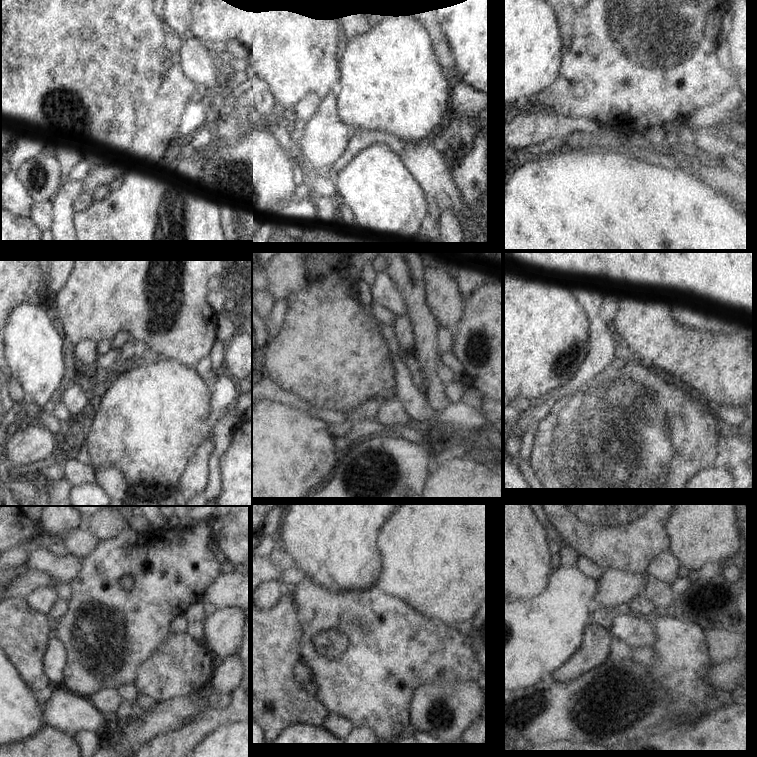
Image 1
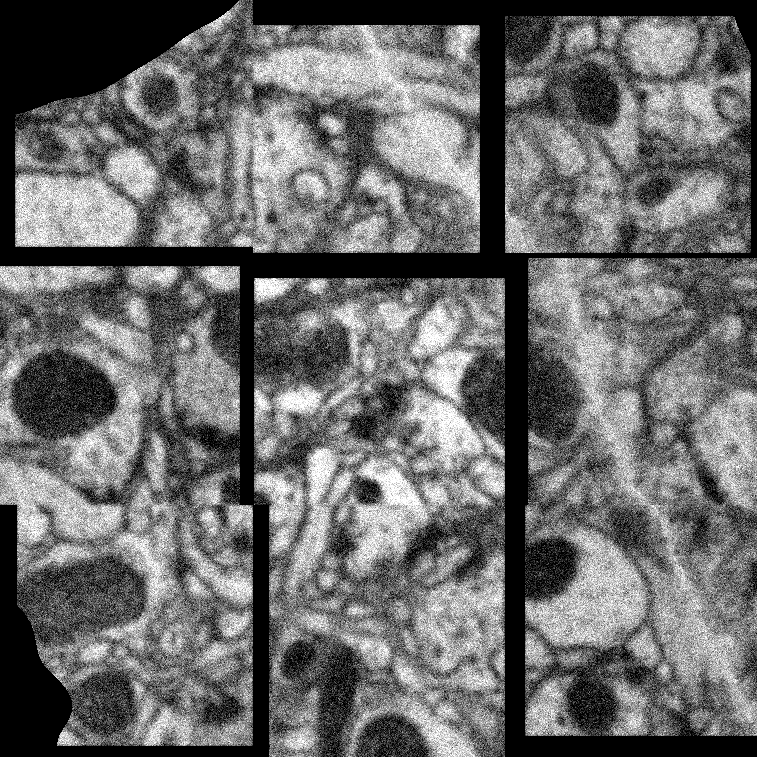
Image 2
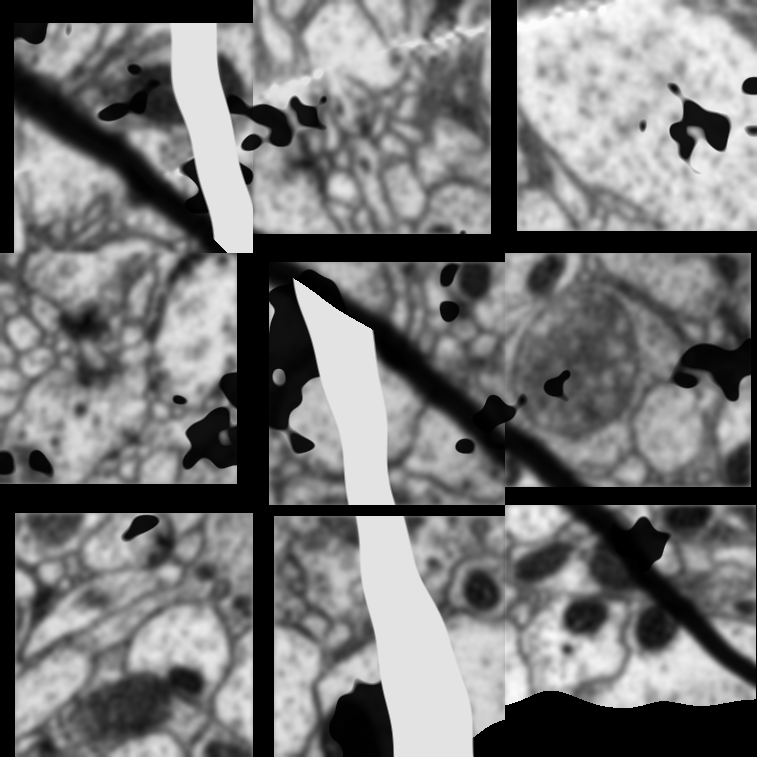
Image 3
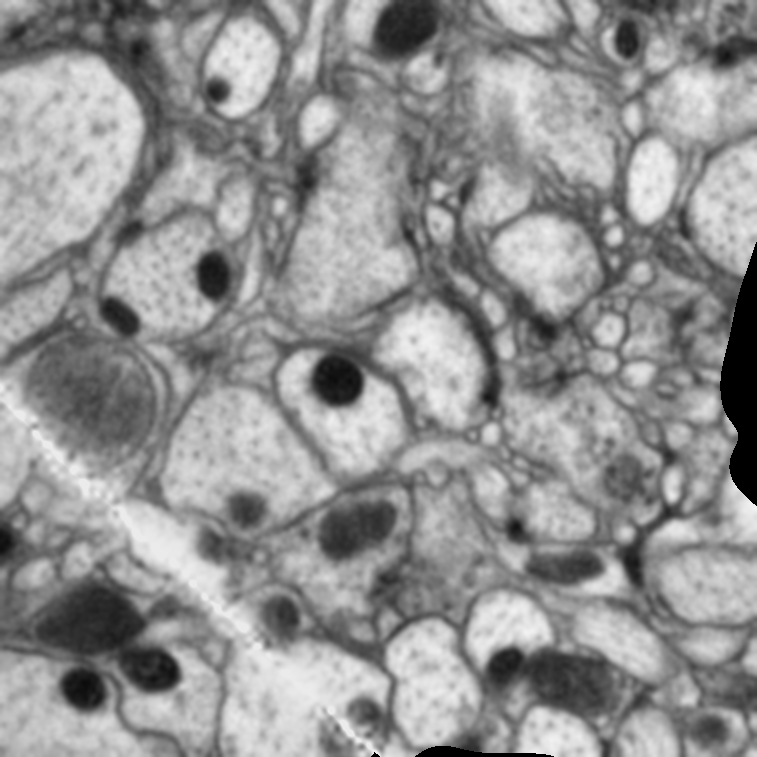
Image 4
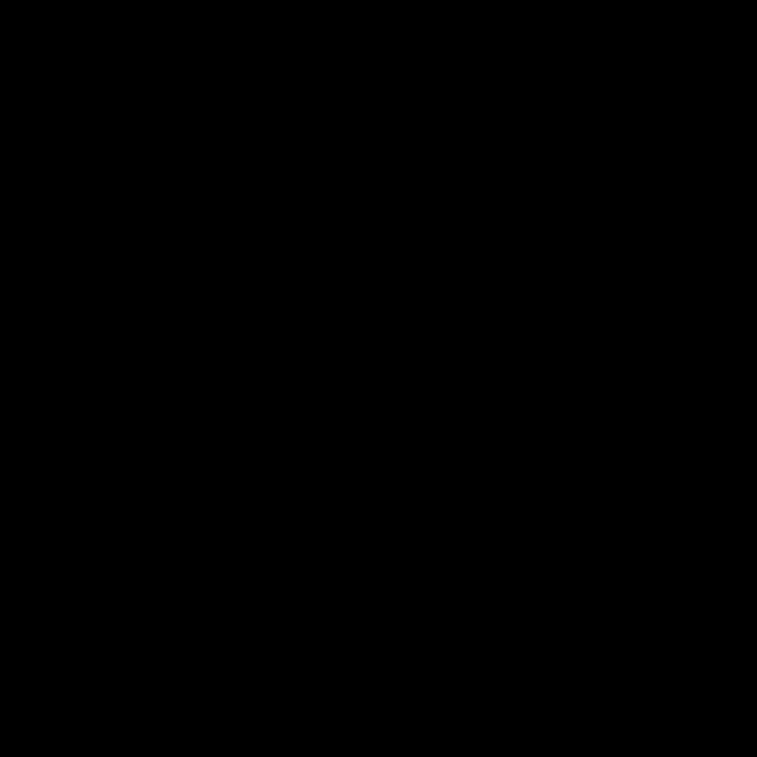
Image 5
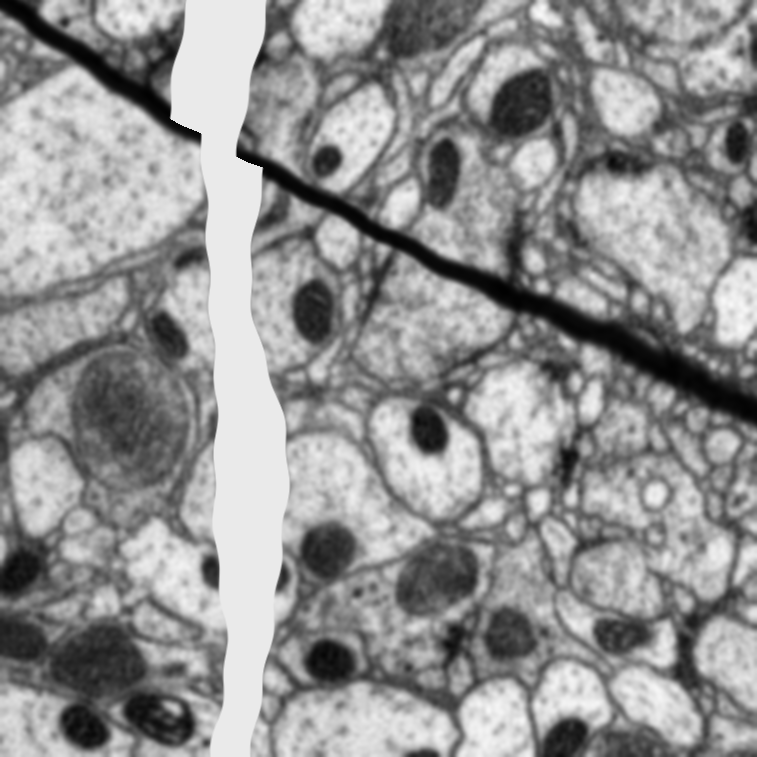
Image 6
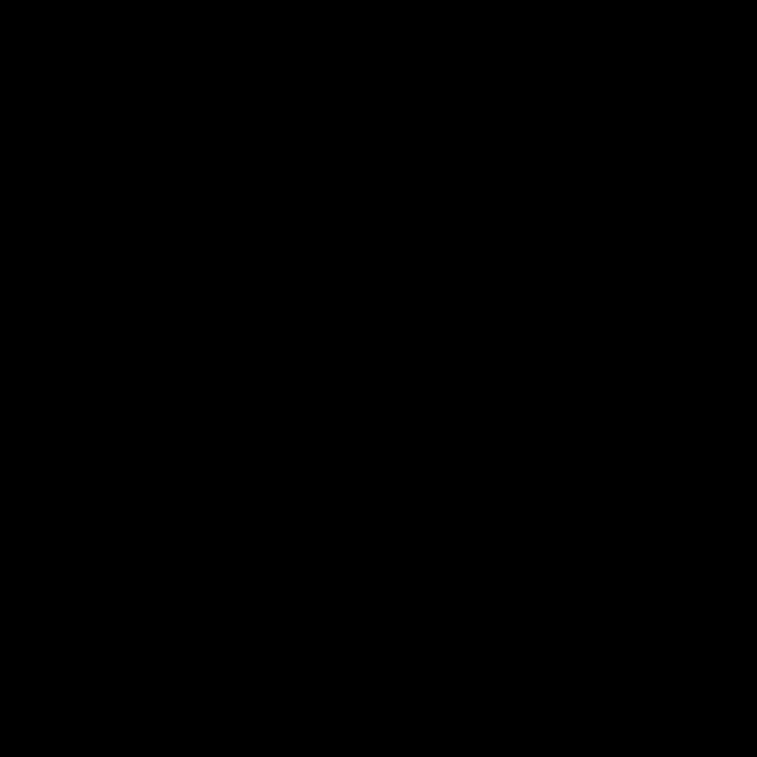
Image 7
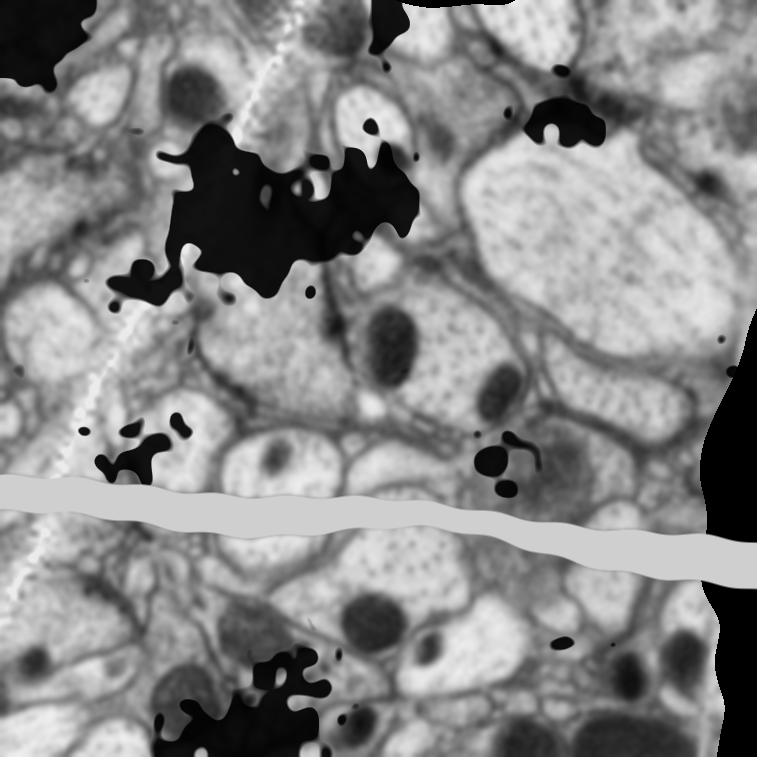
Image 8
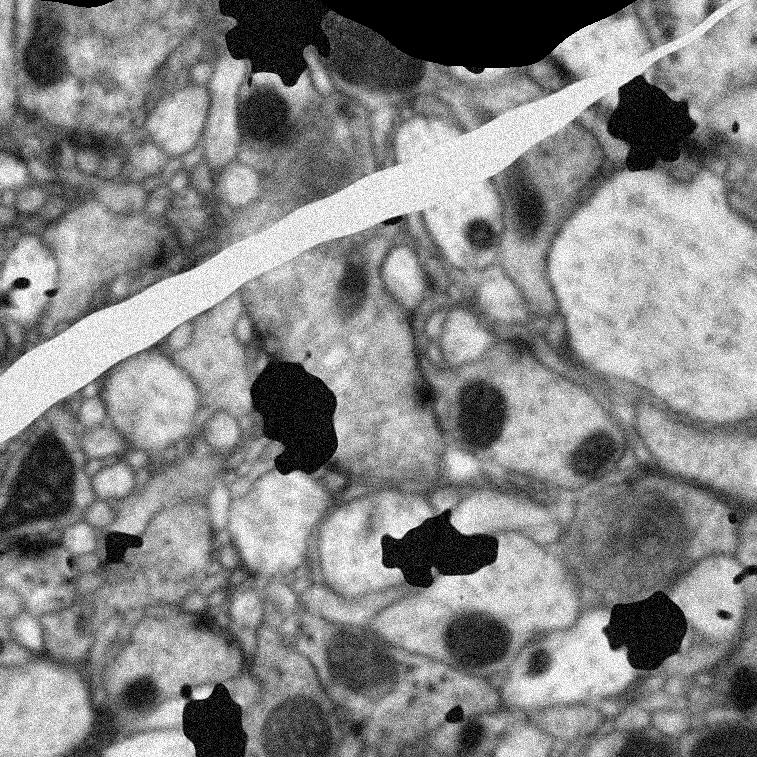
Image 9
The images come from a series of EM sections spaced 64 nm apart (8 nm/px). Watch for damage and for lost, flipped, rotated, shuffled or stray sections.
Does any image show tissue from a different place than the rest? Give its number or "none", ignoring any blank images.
2

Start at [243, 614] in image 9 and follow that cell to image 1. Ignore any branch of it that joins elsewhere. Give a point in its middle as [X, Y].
[223, 630]

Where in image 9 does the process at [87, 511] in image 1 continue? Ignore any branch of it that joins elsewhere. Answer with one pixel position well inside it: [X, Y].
[114, 481]

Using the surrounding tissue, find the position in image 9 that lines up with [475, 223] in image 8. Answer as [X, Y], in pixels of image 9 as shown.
[567, 302]

